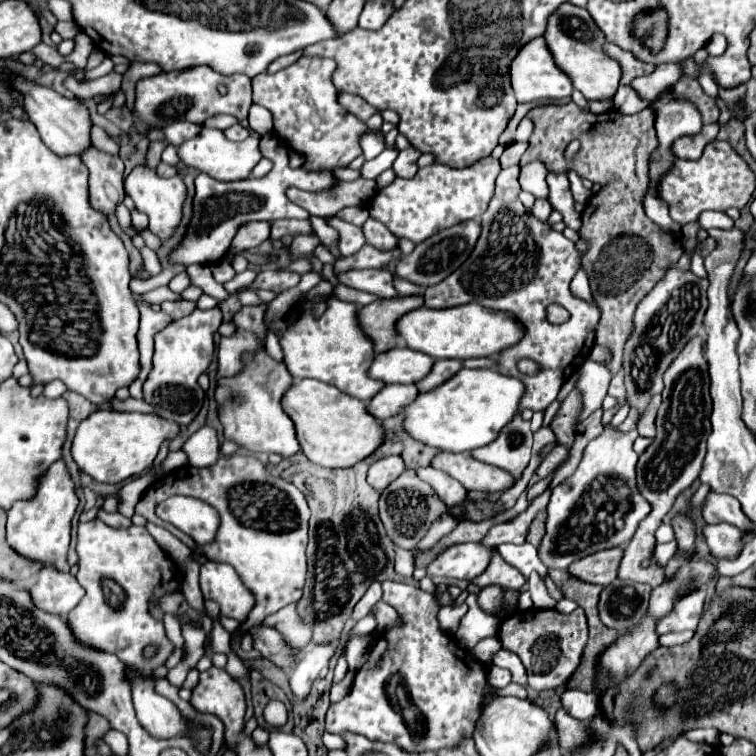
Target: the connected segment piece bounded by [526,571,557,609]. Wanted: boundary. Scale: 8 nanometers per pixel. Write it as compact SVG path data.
M537 572L531 573L526 590L530 592L534 609L554 609L557 602L550 596L543 579Z

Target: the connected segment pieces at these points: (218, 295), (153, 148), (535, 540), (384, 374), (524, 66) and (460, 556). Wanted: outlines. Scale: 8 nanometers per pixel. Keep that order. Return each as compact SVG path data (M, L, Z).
M188 265L188 267L186 267L186 273L190 275L192 283L194 283L196 287L200 287L206 295L214 297L216 301L226 301L226 299L228 299L226 289L224 289L220 283L214 281L212 271L210 271L208 265Z
M160 141L150 143L144 165L146 165L146 167L150 167L150 169L156 169L156 165L160 163L160 155L162 155L162 151L166 149L166 145L168 145L168 141L162 141L162 143L160 143Z
M540 513L540 515L532 521L532 525L530 525L530 529L528 529L526 541L532 543L534 547L538 547L540 539L542 539L542 535L544 535L544 517L546 517L546 513Z
M394 347L374 357L368 375L382 383L416 383L428 375L434 359L406 347Z
M542 37L526 43L526 47L522 47L518 51L518 55L512 59L512 63L510 63L510 83L512 83L514 97L518 99L518 103L540 101L540 99L542 101L544 99L564 99L564 97L570 97L572 91L574 91L568 75L564 75L562 71L558 71L558 67L554 67L554 59L552 59L550 51L546 49L546 43L544 43Z
M480 543L452 545L442 551L428 567L428 577L450 577L450 579L474 579L484 573L490 563L490 549Z

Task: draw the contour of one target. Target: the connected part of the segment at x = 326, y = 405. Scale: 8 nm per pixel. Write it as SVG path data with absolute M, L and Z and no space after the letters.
M296 379L282 397L282 409L296 425L302 453L320 467L352 467L382 443L382 427L366 413L366 403L338 391L334 385L316 379Z

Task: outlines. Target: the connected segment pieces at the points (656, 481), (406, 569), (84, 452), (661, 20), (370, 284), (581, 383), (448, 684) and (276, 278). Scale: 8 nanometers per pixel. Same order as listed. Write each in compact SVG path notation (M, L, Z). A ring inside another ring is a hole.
M694 337L686 343L680 355L670 363L664 373L664 391L662 391L662 405L656 415L656 437L648 445L648 449L640 455L636 465L636 483L642 497L650 503L652 511L642 519L638 531L624 547L624 557L618 567L618 579L630 579L636 583L646 583L656 587L664 581L664 571L656 565L644 569L640 563L652 555L656 545L654 531L660 527L664 515L670 511L676 495L690 487L702 469L702 461L706 455L706 439L710 435L710 413L712 401L708 393L708 371L706 359L702 353L702 339Z
M396 549L396 573L410 577L412 571L414 571L414 553L404 551L404 549Z
M94 411L80 421L70 453L80 471L88 473L100 483L122 483L128 477L136 477L150 469L164 439L178 435L178 425L158 415L128 413L128 411Z
M662 7L638 13L632 27L634 27L638 39L652 53L658 53L664 47L664 41L668 35L668 13Z
M362 269L362 271L348 271L338 275L338 281L360 291L368 291L380 299L398 297L394 289L394 275L386 269Z
M589 359L584 361L575 386L582 394L583 409L579 421L583 421L596 409L601 408L611 378L612 374L604 366Z
M386 581L382 583L384 589L384 601L392 605L400 617L402 623L396 629L386 631L374 645L370 659L362 665L362 669L356 673L356 679L352 683L350 693L336 705L330 705L326 713L326 731L328 733L360 733L374 741L394 741L406 751L438 751L442 747L454 747L464 737L472 737L476 719L480 715L484 697L488 693L496 695L512 695L518 699L526 699L526 689L518 683L510 683L504 689L494 689L486 681L486 667L478 663L478 659L466 651L460 649L448 633L444 633L438 625L436 613L436 597L432 593L424 593L422 589L414 585L394 583Z
M272 269L272 271L258 273L258 277L248 285L248 291L268 289L268 291L274 291L274 293L282 293L282 291L294 287L298 281L300 281L300 275L294 273L294 271Z

